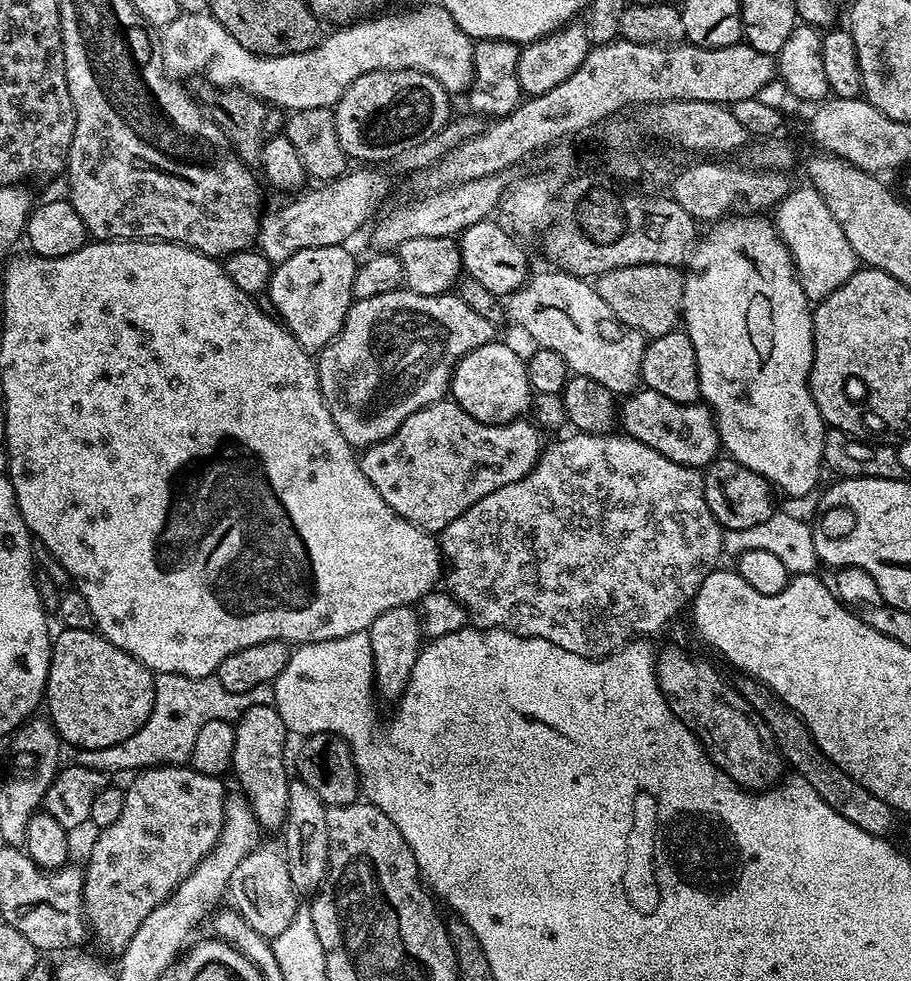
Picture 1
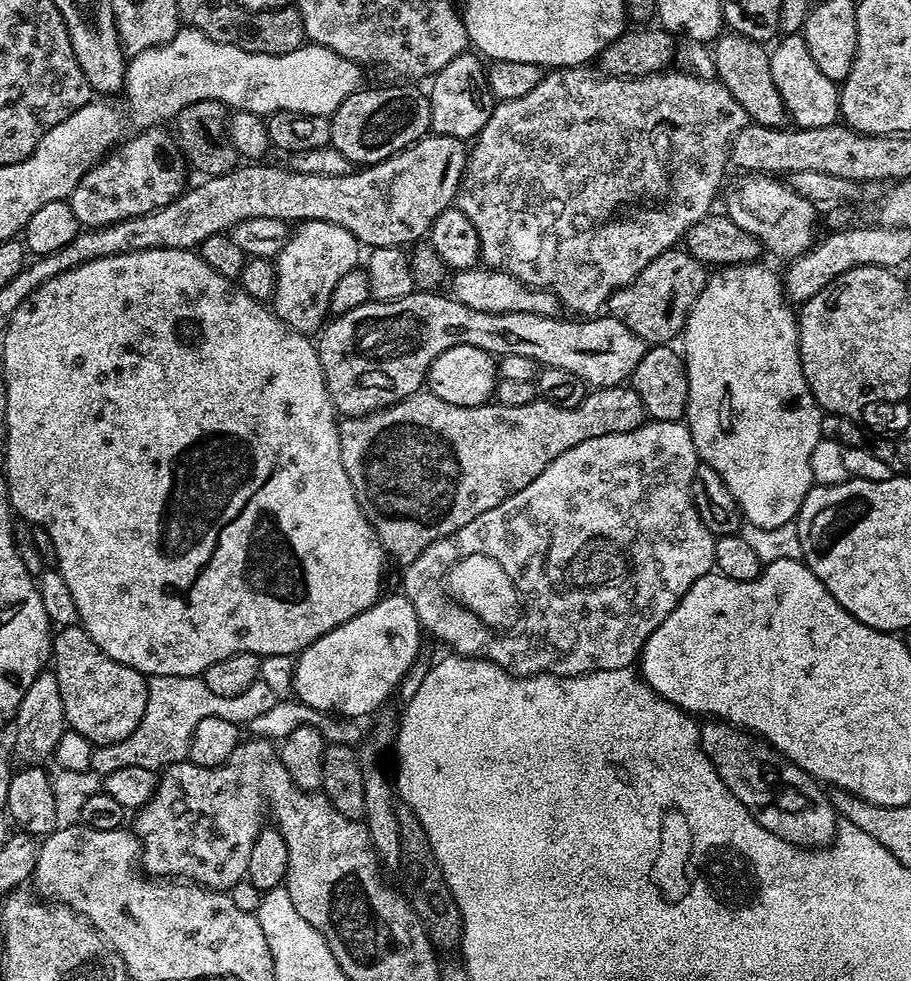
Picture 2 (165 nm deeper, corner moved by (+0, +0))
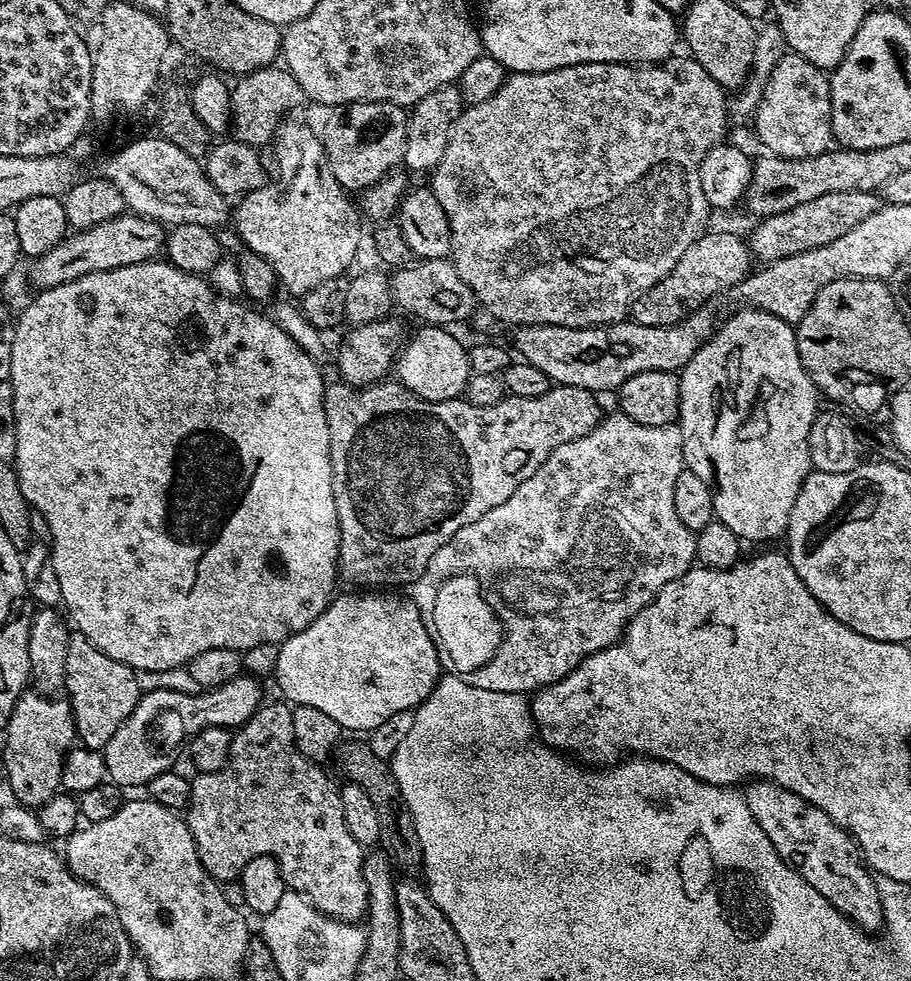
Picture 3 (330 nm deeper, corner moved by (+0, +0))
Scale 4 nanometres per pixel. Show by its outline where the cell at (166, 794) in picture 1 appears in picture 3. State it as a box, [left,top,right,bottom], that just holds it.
[186,703,368,922]

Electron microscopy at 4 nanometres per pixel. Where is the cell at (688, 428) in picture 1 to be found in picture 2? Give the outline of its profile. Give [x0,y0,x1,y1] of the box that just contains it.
[339,386,646,566]

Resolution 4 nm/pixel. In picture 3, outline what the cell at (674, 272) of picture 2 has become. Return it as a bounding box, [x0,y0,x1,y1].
[630,231,754,326]

